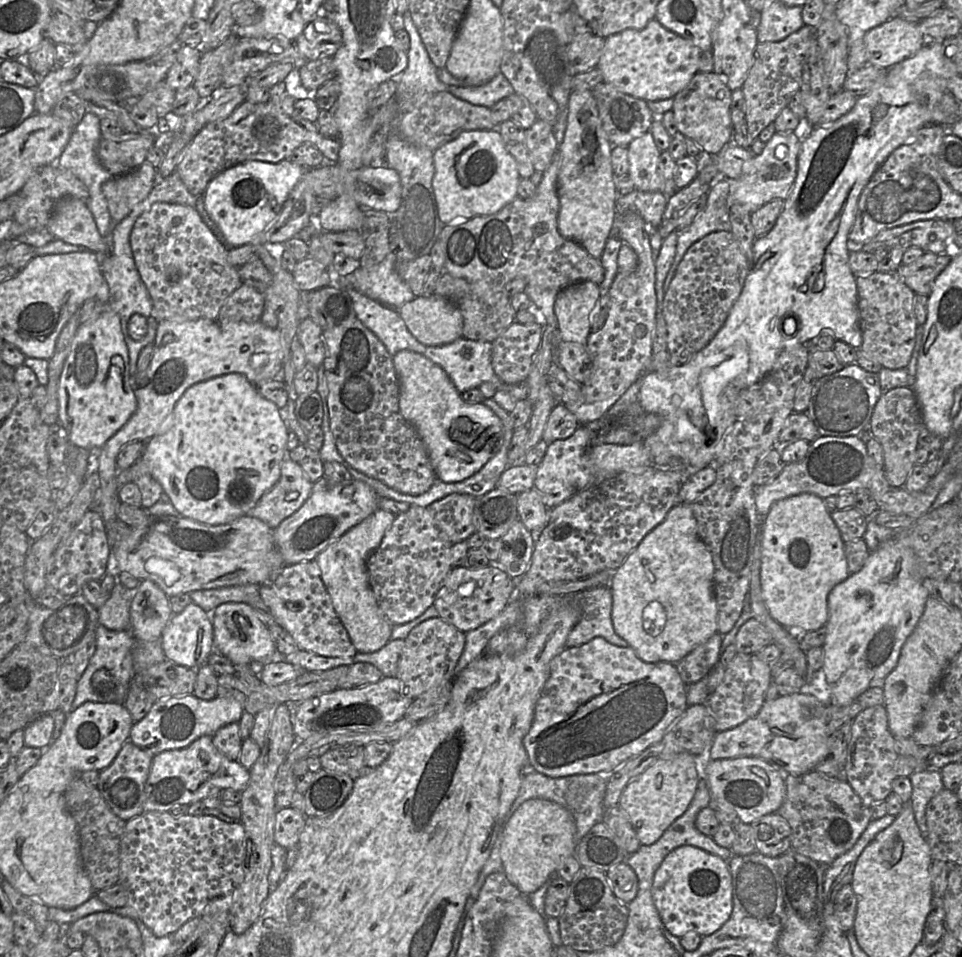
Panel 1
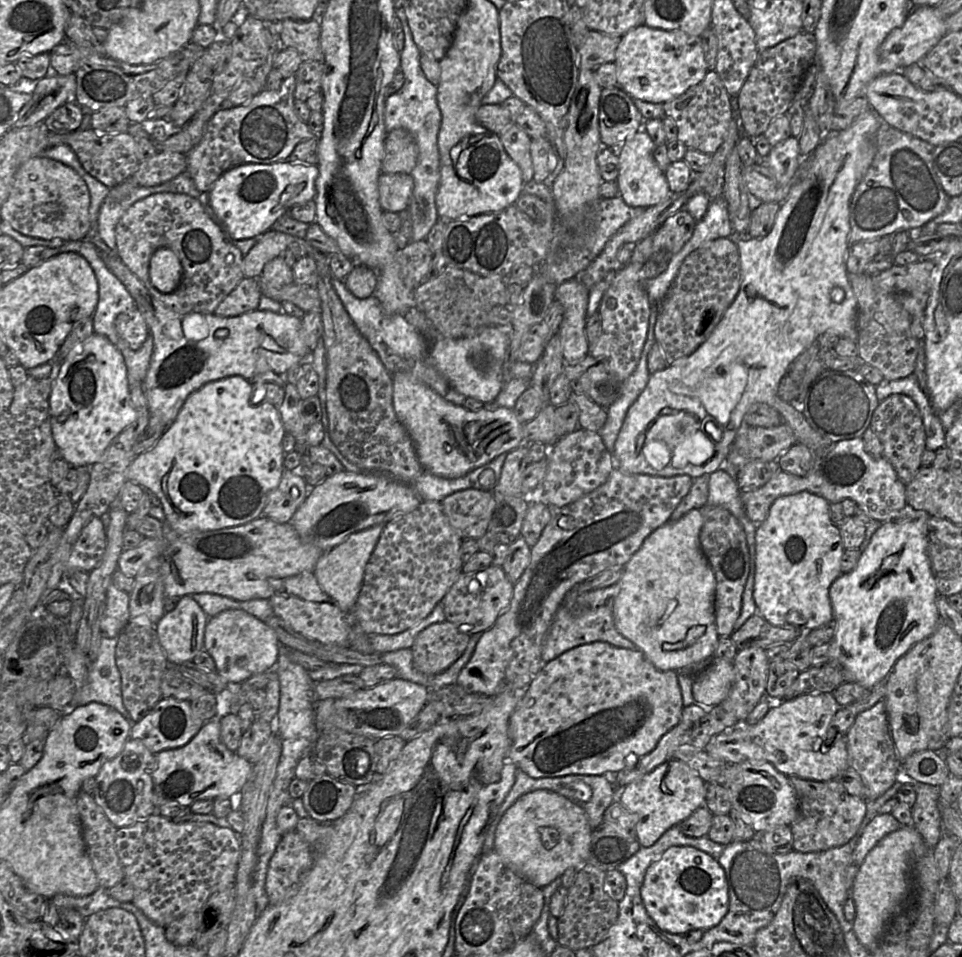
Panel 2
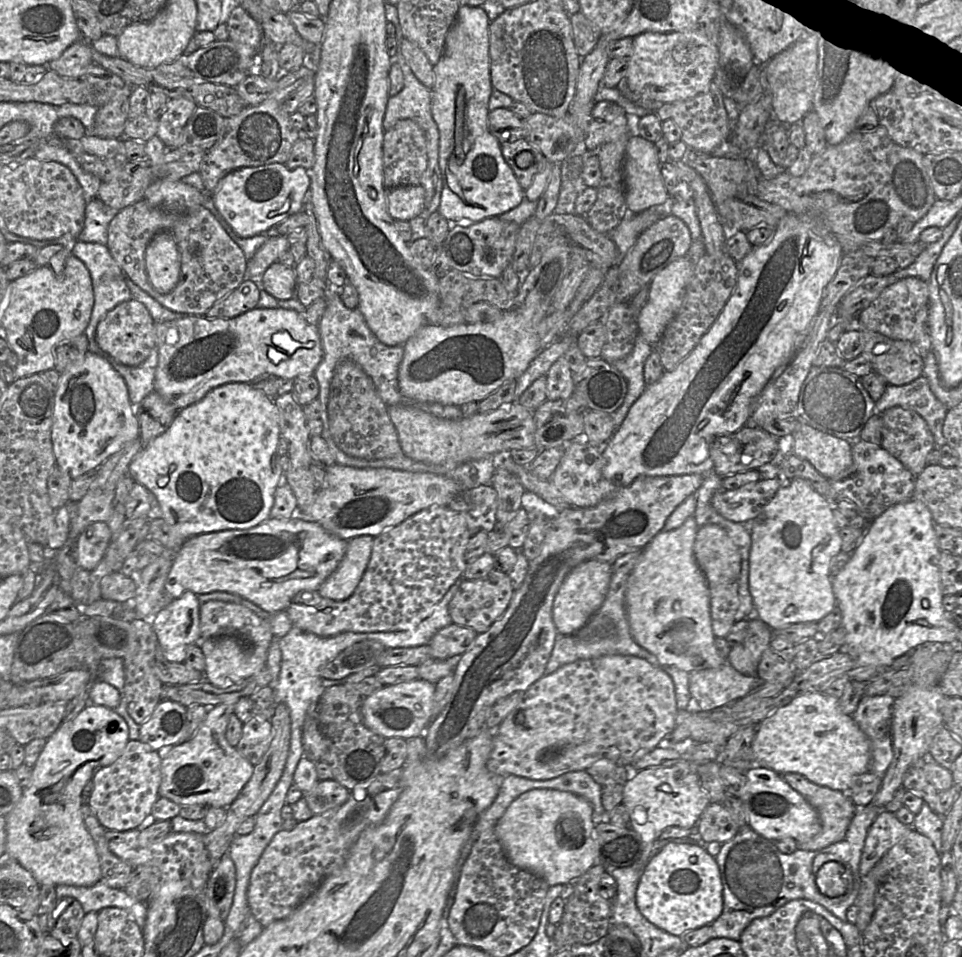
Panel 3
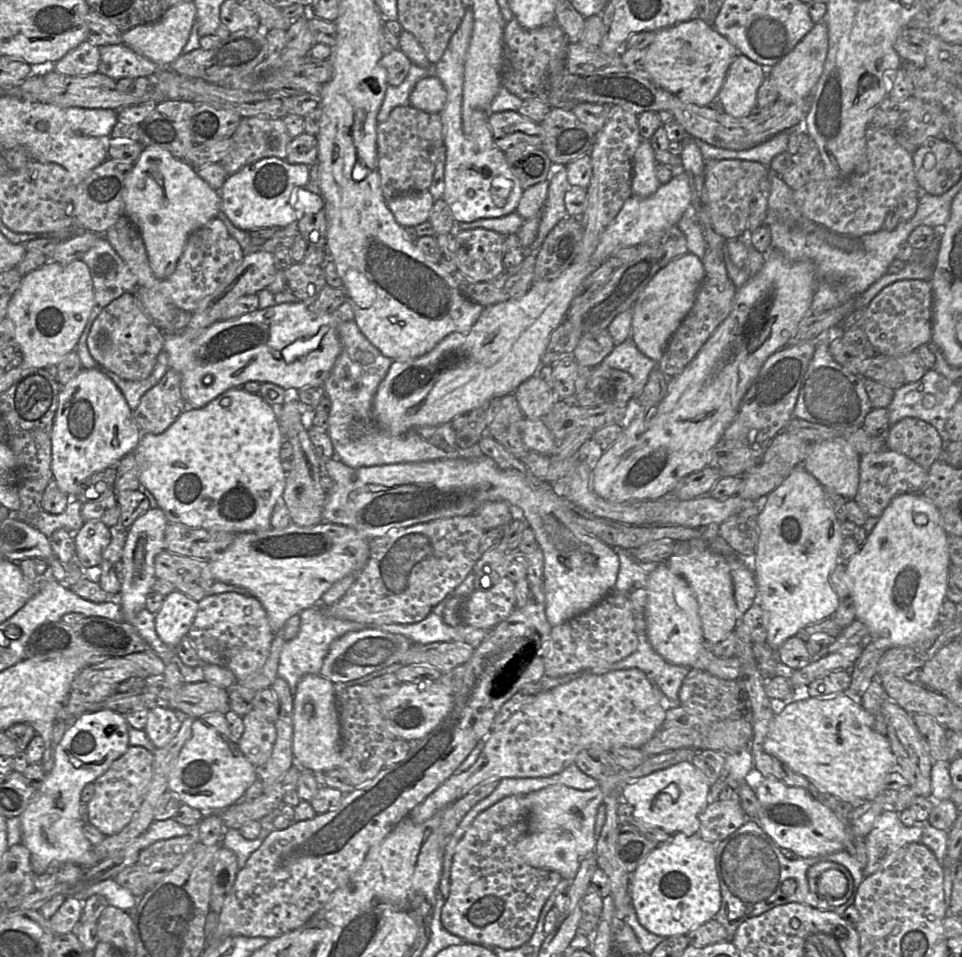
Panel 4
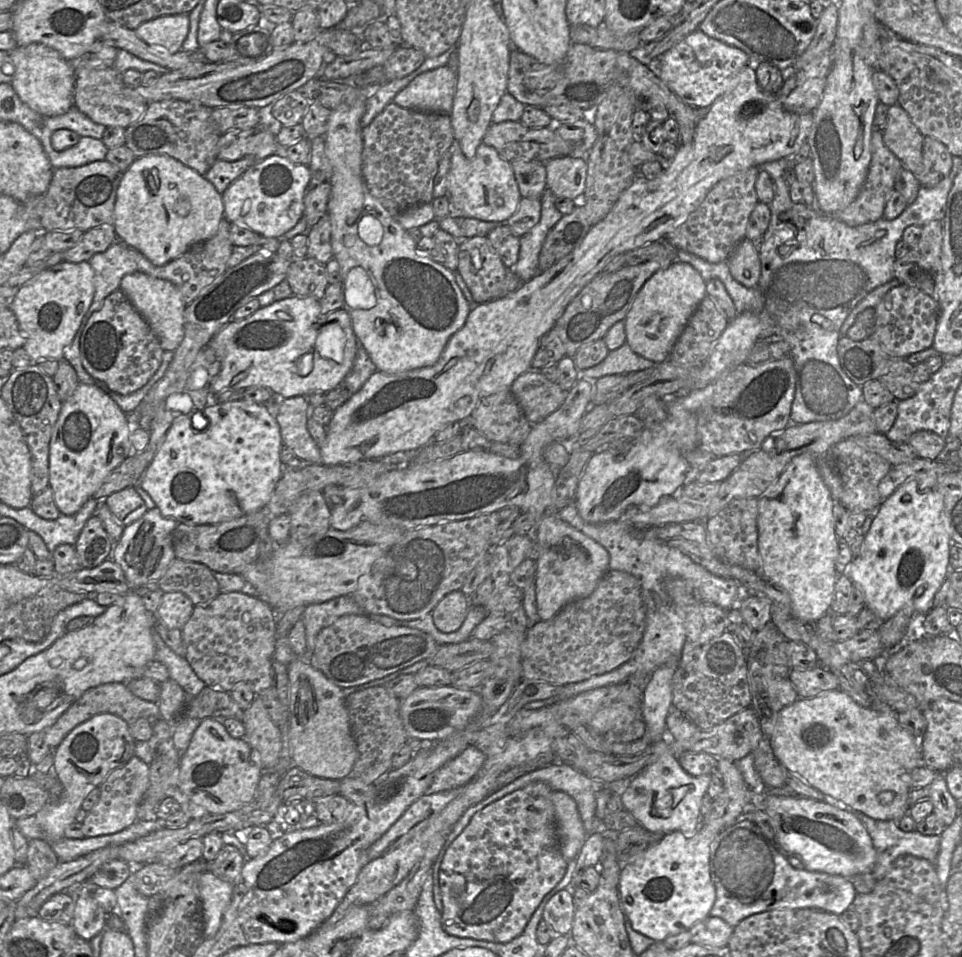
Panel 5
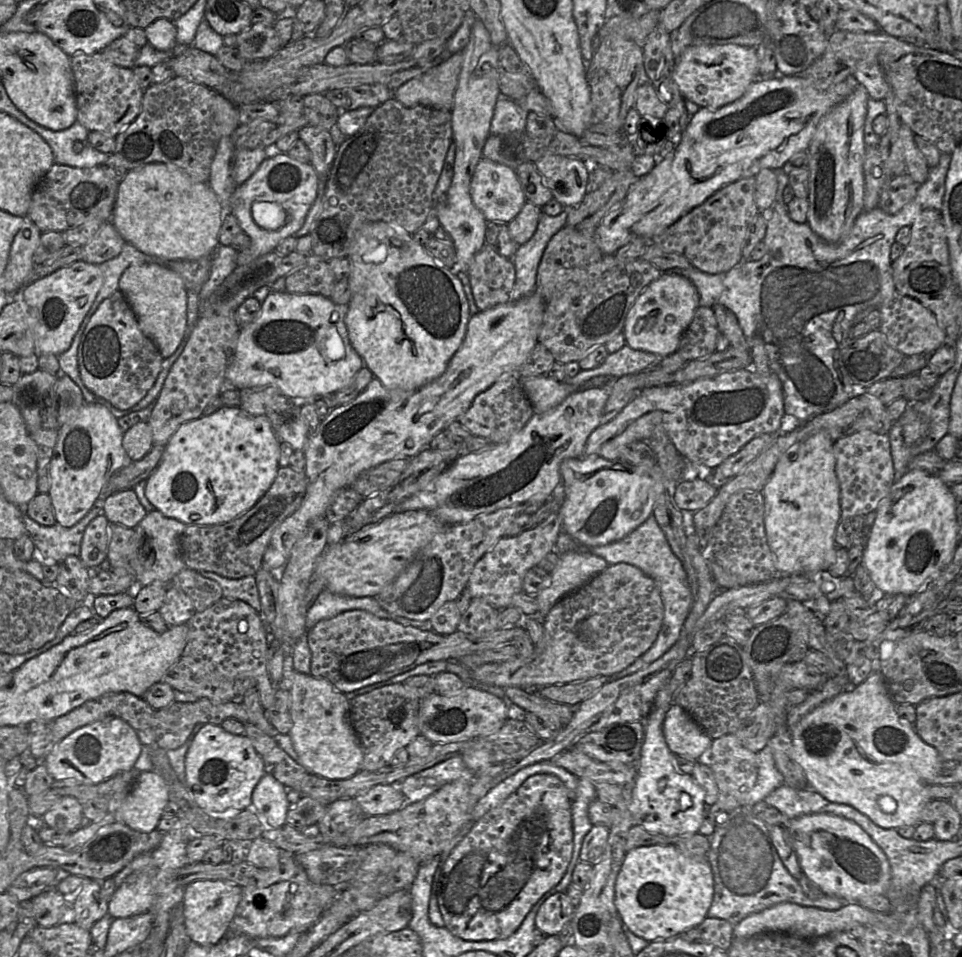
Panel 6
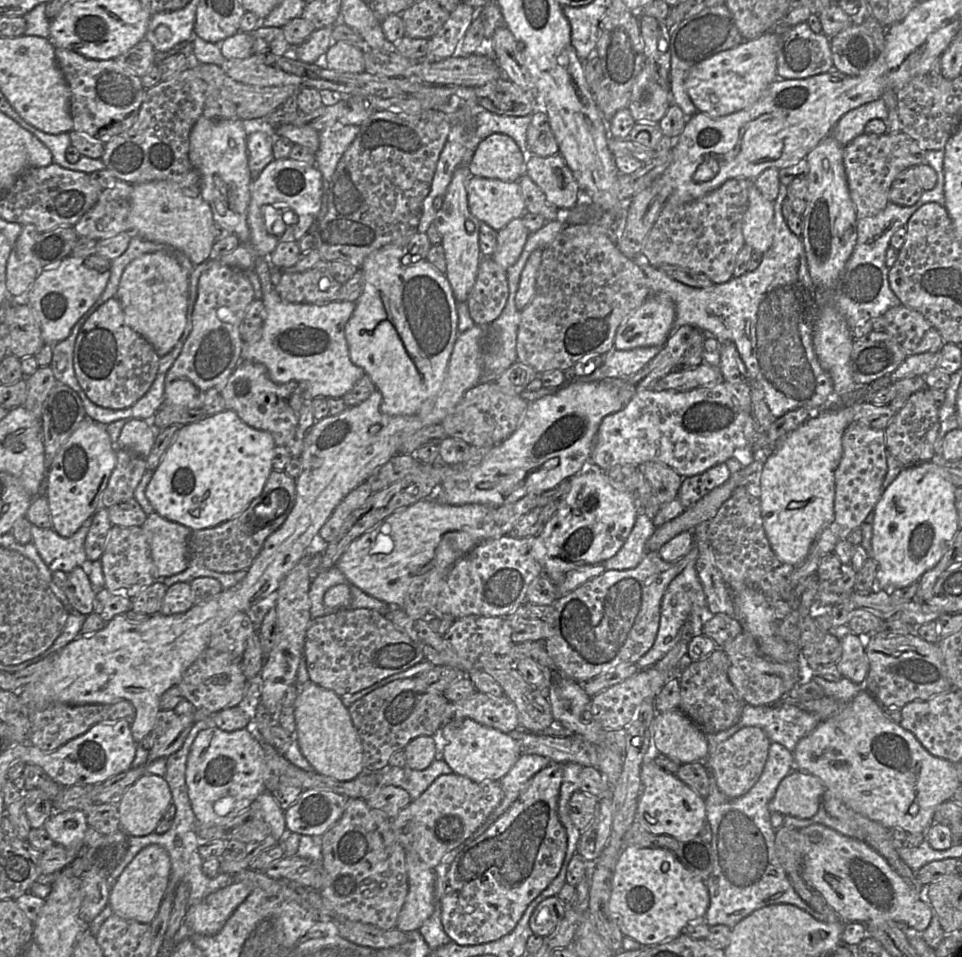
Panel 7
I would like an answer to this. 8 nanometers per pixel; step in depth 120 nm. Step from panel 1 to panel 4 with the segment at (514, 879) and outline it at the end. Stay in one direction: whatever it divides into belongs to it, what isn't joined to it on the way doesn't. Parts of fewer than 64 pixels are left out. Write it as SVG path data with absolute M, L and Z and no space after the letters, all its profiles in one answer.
M557 784L525 795L529 830L517 842L521 857L532 867L556 871L563 879L573 880L581 862L595 851L595 819L602 802L599 786L579 791Z

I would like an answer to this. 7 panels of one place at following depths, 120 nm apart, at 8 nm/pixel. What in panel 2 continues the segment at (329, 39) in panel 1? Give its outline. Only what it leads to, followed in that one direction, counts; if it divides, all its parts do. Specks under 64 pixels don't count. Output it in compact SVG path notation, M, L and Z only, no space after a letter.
M284 19L279 22L280 44L295 49L303 62L323 60L320 37L321 27L317 20Z

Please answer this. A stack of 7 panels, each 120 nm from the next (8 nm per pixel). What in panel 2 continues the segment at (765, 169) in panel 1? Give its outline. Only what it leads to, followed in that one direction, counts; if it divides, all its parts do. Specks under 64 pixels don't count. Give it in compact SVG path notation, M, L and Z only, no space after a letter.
M790 136L773 146L770 153L764 158L765 164L771 169L778 183L781 185L790 183L803 159L798 138Z

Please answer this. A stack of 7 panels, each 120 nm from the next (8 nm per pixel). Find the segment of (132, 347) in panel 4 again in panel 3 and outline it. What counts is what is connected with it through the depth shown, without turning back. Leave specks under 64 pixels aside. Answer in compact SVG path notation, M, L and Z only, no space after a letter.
M131 299L120 303L105 315L96 328L95 341L102 351L118 363L137 367L157 348L156 322L145 305Z

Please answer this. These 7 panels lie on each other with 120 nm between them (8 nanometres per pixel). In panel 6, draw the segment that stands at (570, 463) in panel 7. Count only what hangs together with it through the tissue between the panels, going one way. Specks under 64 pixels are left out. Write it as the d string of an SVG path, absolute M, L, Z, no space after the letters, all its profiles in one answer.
M585 388L567 396L557 407L544 413L534 413L526 425L507 442L492 444L480 451L460 454L456 461L427 487L402 501L395 512L427 510L444 525L467 522L478 515L522 504L528 500L550 498L560 484L560 464L567 458L584 457L589 435L600 425L602 411L609 397L609 388Z

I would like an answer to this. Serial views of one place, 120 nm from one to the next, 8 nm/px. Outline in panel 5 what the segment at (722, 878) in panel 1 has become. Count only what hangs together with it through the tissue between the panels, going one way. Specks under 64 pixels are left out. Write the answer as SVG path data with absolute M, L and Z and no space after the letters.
M703 825L691 837L679 831L665 834L659 842L631 859L621 870L619 897L621 908L632 928L654 941L663 941L688 931L694 924L710 916L716 890L710 874L711 844L721 831L712 825Z

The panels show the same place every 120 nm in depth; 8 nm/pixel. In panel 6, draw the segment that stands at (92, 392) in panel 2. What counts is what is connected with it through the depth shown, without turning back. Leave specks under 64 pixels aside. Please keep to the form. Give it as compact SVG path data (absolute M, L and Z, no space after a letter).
M85 403L76 416L60 426L49 465L50 487L48 491L57 523L64 527L74 526L90 511L96 500L105 495L107 483L112 475L129 461L122 445L123 434L118 425L118 419L100 404Z

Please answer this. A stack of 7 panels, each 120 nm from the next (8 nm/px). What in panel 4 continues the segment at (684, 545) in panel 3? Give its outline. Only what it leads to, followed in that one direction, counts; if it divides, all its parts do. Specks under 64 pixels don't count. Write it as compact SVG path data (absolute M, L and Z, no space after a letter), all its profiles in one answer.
M659 563L648 575L645 619L648 640L653 649L666 661L700 669L724 680L739 678L741 663L737 657L717 657L708 650L697 599L686 580L673 574L667 563Z

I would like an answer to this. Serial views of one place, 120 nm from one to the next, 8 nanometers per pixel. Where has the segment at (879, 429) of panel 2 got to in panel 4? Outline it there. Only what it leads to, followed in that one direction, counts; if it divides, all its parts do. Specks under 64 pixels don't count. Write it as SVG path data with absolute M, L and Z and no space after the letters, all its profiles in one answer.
M905 417L889 428L888 449L904 454L928 470L938 459L944 441L931 424L914 417Z

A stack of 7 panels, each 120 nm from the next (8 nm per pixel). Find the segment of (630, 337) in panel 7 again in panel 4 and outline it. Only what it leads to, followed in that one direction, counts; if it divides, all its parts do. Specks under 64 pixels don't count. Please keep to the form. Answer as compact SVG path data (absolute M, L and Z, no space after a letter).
M690 252L670 261L653 276L633 304L631 338L644 355L660 361L671 336L692 309L705 276L702 259Z

